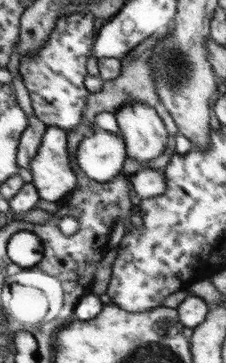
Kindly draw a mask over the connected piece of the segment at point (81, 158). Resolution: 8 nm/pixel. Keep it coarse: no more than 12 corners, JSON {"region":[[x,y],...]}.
{"region":[[97,129],[79,143],[79,168],[97,182],[121,174],[123,136]]}

